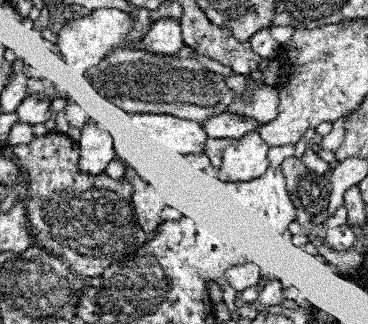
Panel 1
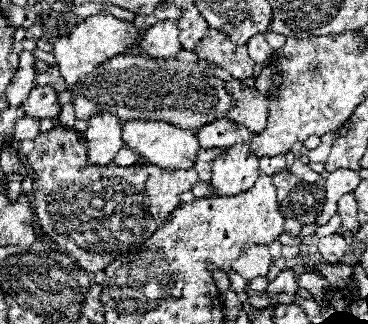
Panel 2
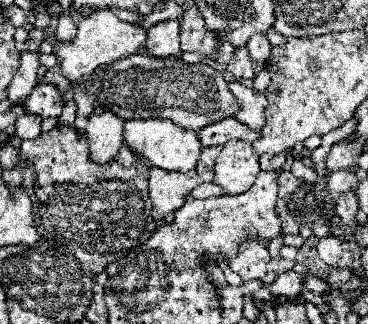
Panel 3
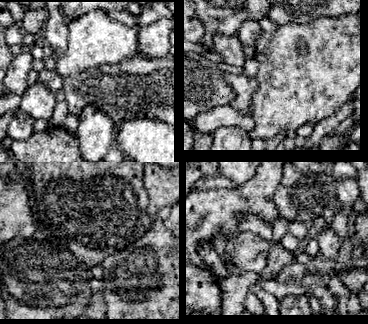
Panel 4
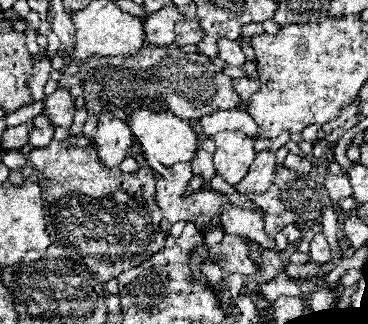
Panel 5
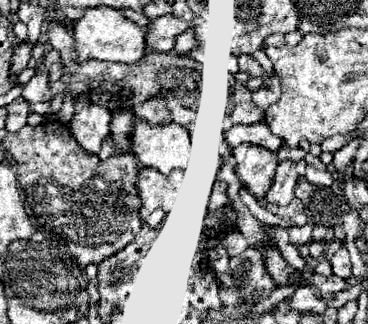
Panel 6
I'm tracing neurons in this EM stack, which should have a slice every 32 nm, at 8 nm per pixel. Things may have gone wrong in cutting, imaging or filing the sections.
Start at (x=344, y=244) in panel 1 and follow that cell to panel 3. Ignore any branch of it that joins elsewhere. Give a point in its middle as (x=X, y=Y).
(x=330, y=249)

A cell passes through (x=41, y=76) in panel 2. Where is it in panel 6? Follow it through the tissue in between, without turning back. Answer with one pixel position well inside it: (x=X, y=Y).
(x=52, y=64)

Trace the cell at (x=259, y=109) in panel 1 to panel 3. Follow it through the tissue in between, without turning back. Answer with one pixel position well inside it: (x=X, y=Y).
(x=252, y=105)

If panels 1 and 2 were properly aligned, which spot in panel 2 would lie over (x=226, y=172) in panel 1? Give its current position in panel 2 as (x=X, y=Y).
(x=213, y=187)

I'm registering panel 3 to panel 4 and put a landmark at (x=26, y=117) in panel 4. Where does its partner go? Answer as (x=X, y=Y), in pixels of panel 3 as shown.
(x=36, y=116)

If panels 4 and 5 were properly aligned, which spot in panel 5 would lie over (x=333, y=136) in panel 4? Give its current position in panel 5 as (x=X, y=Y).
(x=335, y=139)

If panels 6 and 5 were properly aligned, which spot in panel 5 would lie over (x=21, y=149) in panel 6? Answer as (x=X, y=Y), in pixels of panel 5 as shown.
(x=49, y=163)

